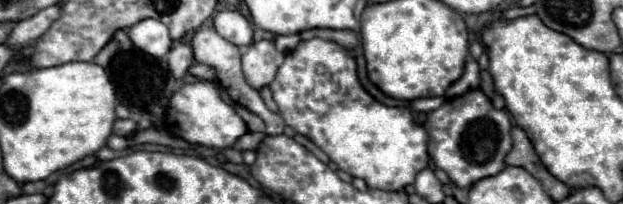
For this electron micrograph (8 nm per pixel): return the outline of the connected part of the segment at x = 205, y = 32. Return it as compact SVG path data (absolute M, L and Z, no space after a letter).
M212 27L198 31L198 33L194 35L194 39L190 41L190 45L192 45L192 51L194 51L196 63L212 65L212 67L218 69L218 81L220 81L220 85L224 87L224 91L230 95L230 99L232 99L234 103L238 103L238 105L250 109L250 111L256 113L258 117L262 117L262 121L266 123L266 135L280 135L280 133L284 131L284 121L282 121L282 117L280 117L278 113L272 113L272 111L264 105L260 93L258 93L256 89L252 89L252 87L244 81L244 75L242 75L242 69L240 69L240 57L242 57L242 55L240 55L240 49L238 49L236 45L232 45L230 41L224 41L224 37L220 37Z

